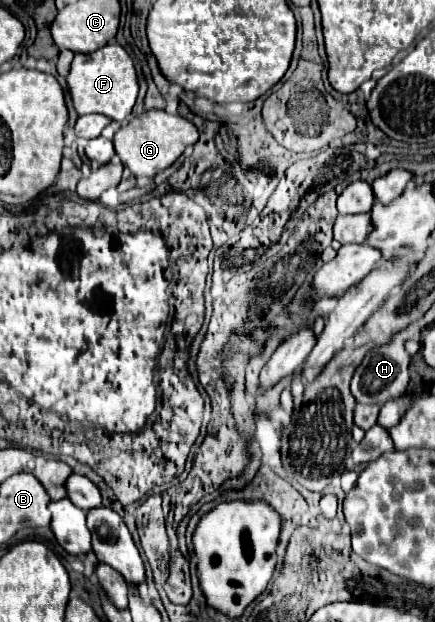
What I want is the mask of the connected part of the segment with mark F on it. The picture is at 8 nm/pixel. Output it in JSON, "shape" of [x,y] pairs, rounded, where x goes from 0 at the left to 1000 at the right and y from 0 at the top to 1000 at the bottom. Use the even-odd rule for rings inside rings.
{"shape":[[[248,68],[239,77],[211,87],[175,87],[152,129],[170,174],[184,186],[225,180],[276,196],[303,180],[303,170],[317,154],[317,122],[308,100],[271,68]]]}

